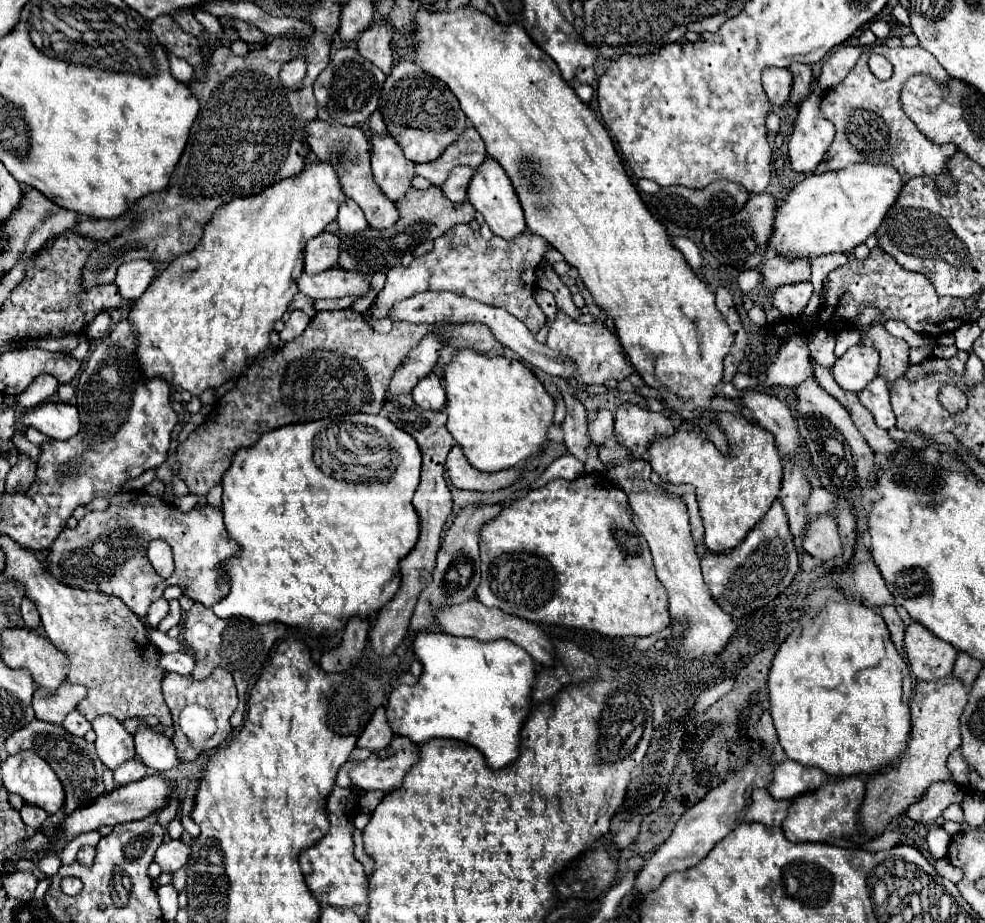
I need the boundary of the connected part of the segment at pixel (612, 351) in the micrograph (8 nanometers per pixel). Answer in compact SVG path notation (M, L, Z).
M559 311L557 319L549 327L547 345L551 349L557 349L559 353L567 355L569 359L573 359L577 363L577 367L579 367L577 381L587 383L587 385L603 385L609 379L623 381L625 377L629 377L633 373L633 365L627 363L627 359L625 359L625 355L621 351L621 343L617 339L613 323L607 325L607 323L593 321L589 325L583 325L579 321L569 319L563 311Z

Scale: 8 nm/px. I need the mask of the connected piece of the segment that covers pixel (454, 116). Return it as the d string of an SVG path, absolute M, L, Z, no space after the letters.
M399 61L393 67L379 99L379 111L391 131L391 137L395 137L405 157L413 163L429 163L439 159L443 149L447 149L467 129L467 117L455 95L445 83L419 69L413 61Z

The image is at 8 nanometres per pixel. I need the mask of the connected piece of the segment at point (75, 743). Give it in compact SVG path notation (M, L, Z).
M33 719L23 729L15 731L11 737L5 739L7 755L15 755L25 749L35 751L57 771L57 777L63 781L63 789L65 789L65 813L71 813L77 807L89 805L91 801L95 801L99 795L105 793L105 785L101 779L105 767L99 761L95 747L91 743L87 743L83 737L75 737L75 735L67 733L61 725Z

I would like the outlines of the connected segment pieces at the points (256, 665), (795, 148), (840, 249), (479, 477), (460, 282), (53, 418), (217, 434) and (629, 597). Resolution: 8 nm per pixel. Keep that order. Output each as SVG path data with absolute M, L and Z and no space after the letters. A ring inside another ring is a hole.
M195 603L191 611L185 613L183 621L183 637L185 637L185 647L191 649L195 657L195 669L191 677L195 679L205 679L213 667L225 667L227 671L233 673L237 693L239 693L239 707L231 715L231 727L237 729L243 723L245 717L245 693L251 685L251 681L263 671L263 665L269 661L273 645L285 635L287 627L283 623L267 623L267 625L257 625L249 619L221 619L217 617L209 607Z
M813 83L807 101L799 107L797 125L789 139L789 161L797 173L815 171L835 135L833 123L819 113L821 95L819 85Z
M855 163L839 171L809 175L793 187L775 213L775 233L769 241L783 257L817 257L823 253L845 253L873 235L891 205L903 191L903 179L893 165Z
M455 445L447 455L447 473L451 477L451 483L459 489L475 489L475 491L497 491L501 487L509 487L515 483L519 475L517 469L505 469L497 473L483 473L479 469L471 469L467 465L467 457L463 457L463 449Z
M455 225L445 235L435 239L429 253L415 257L409 267L395 265L389 269L387 283L377 295L377 301L371 305L371 313L373 317L385 317L387 309L391 309L395 301L411 297L419 291L453 291L479 303L501 307L523 321L531 333L539 333L545 325L545 313L533 299L533 293L537 289L537 267L545 259L547 251L547 241L529 231L513 241L505 241L501 237L485 241L479 231L471 229L471 225Z
M45 403L27 413L23 417L23 423L59 441L71 439L81 429L77 407L67 403Z
M343 309L343 311L325 311L317 313L309 327L293 341L285 343L281 349L267 357L259 357L255 365L251 365L243 377L235 383L231 391L227 391L219 403L215 405L213 413L209 419L205 419L203 425L199 425L189 437L179 443L177 447L177 459L181 463L179 477L187 483L189 493L199 499L195 509L203 509L207 499L205 495L209 493L211 487L221 483L221 477L225 469L231 463L233 453L237 447L249 447L255 445L257 439L277 427L289 425L289 423L305 423L305 421L315 421L315 419L325 419L325 417L337 417L337 415L347 415L347 413L373 413L377 415L385 403L385 393L387 393L387 381L391 381L391 373L403 363L403 357L425 337L433 325L413 325L413 323L393 323L393 329L383 335L373 331L359 313ZM355 361L363 369L355 369Z
M581 475L573 481L567 481L567 479L555 479L555 481L549 481L547 485L535 489L535 491L529 491L525 497L521 499L515 499L511 505L507 505L499 517L495 517L487 527L481 529L481 583L477 587L477 599L487 605L487 607L497 607L505 613L511 613L511 615L517 615L521 619L527 619L527 621L537 621L537 623L557 623L557 625L567 625L567 627L579 627L579 629L589 629L589 631L597 631L601 635L609 635L609 637L647 637L647 635L653 635L653 633L659 633L663 631L669 623L671 623L671 615L669 615L669 609L667 609L667 593L663 591L657 575L655 575L655 567L653 567L653 559L651 559L651 553L649 553L649 547L647 547L647 541L643 539L641 533L635 533L635 525L631 523L631 513L629 513L629 505L627 505L627 493L619 487L613 487L613 485L595 485L593 487L593 481L601 481L597 477L591 477L591 475Z

